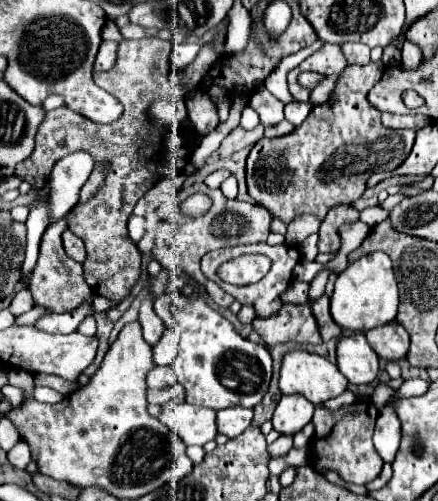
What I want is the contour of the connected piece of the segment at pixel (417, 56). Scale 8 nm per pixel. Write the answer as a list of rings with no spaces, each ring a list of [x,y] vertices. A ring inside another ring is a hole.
[[[407,40],[407,42],[403,44],[401,56],[403,56],[403,64],[405,64],[405,66],[415,66],[415,64],[419,64],[419,60],[421,60],[421,50],[419,50],[417,44],[413,44],[413,42]]]

